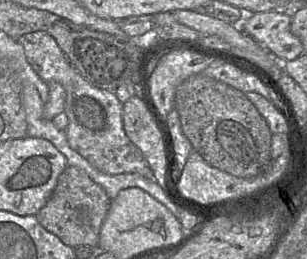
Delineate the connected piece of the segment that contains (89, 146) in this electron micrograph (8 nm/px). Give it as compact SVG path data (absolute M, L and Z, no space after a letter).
M38 31L23 35L17 41L22 45L27 60L46 83L60 83L66 92L64 112L68 117L66 136L72 149L93 167L108 175L136 173L156 181L154 172L141 151L130 141L123 128L123 103L116 94L99 89L84 80L70 64L55 39Z

